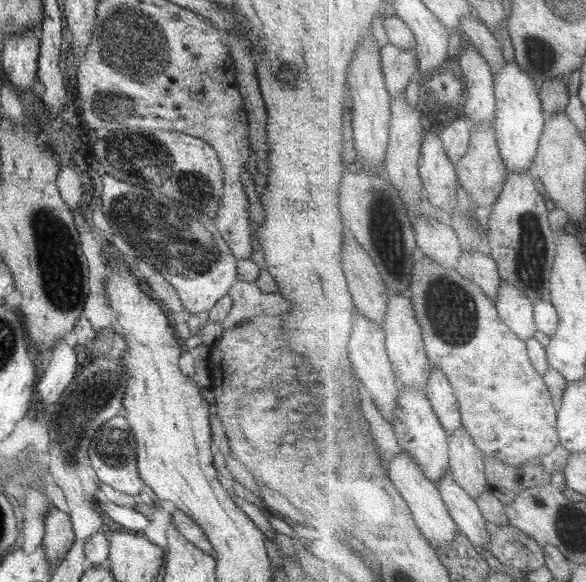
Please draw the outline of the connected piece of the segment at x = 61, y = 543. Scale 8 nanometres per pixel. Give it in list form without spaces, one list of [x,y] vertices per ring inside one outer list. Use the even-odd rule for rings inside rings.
[[[50,506],[44,517],[45,536],[41,543],[47,562],[56,566],[57,562],[65,558],[65,554],[74,542],[74,528],[69,514],[59,507]]]

